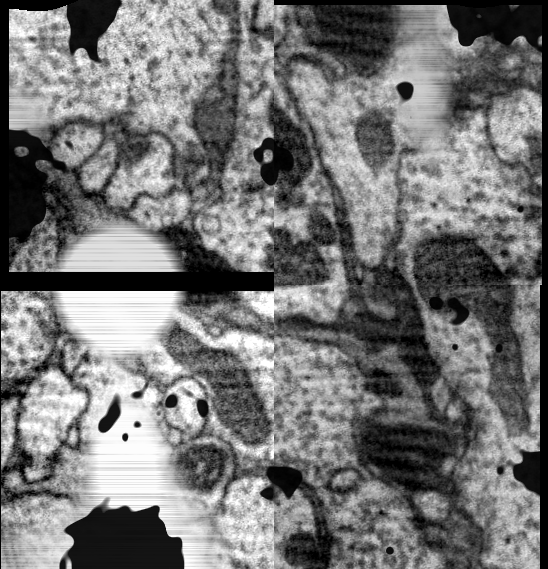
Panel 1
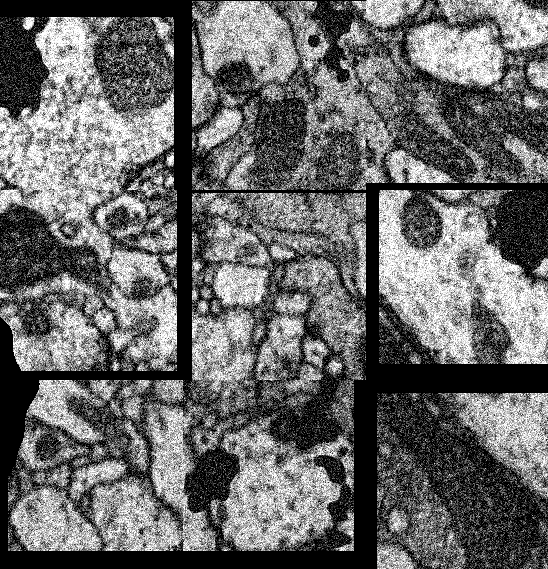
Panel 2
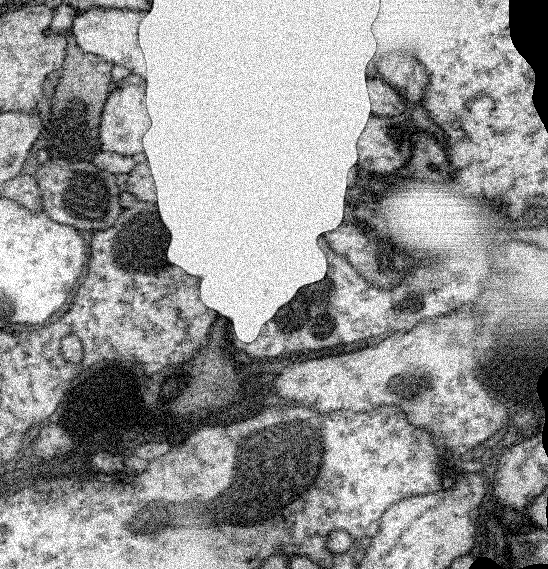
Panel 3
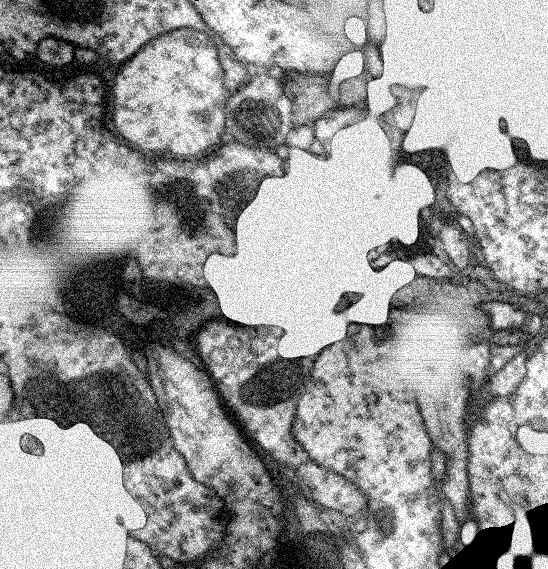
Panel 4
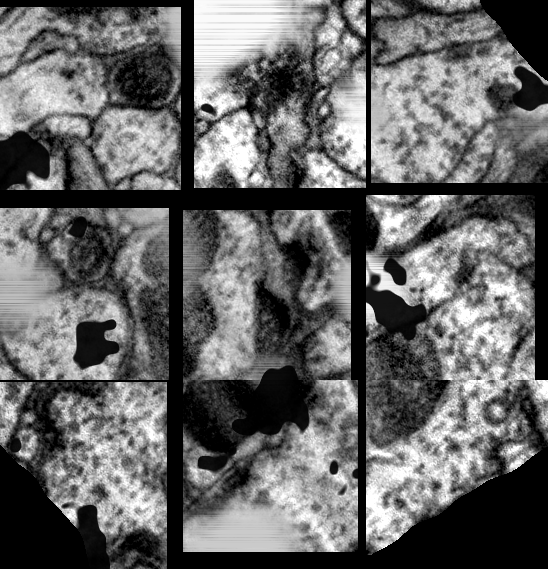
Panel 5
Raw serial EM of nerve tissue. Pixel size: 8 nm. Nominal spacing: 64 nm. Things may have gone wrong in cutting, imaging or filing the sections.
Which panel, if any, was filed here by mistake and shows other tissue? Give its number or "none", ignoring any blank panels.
2

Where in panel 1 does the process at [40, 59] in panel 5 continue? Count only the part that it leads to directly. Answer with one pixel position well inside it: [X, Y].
[52, 404]

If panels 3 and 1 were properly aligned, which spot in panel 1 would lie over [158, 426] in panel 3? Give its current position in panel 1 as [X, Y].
[418, 393]

